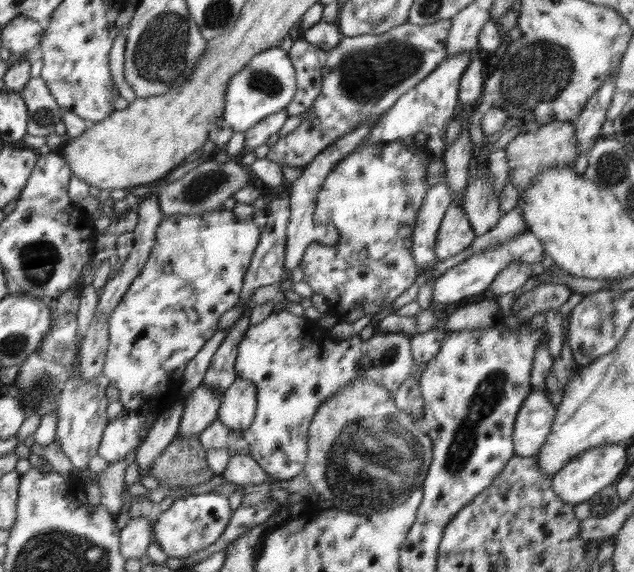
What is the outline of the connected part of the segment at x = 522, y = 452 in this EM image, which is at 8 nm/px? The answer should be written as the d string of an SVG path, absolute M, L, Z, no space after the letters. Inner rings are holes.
M534 389L529 392L527 399L521 405L518 411L515 423L514 432L512 435L514 453L517 456L531 457L535 456L541 445L544 444L545 438L549 435L552 428L557 408L551 404L549 393L546 390Z

